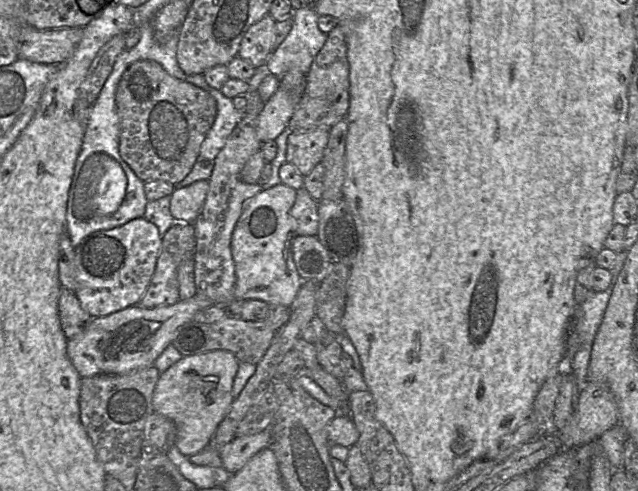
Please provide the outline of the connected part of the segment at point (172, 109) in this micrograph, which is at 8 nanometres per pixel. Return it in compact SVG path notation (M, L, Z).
M151 60L136 61L125 70L116 90L116 106L120 120L120 157L144 183L163 180L172 185L183 181L191 172L217 113L216 101L208 92L172 77Z

